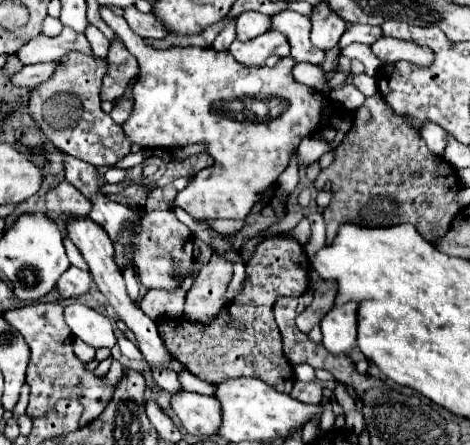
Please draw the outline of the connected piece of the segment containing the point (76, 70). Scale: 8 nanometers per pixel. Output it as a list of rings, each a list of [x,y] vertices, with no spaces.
[[[69,53],[61,57],[53,75],[45,83],[33,87],[29,93],[29,113],[35,119],[35,123],[39,123],[39,129],[45,133],[45,137],[57,149],[95,167],[115,165],[131,149],[131,143],[125,137],[121,125],[117,125],[101,109],[99,89],[107,67],[107,59],[95,55]]]

